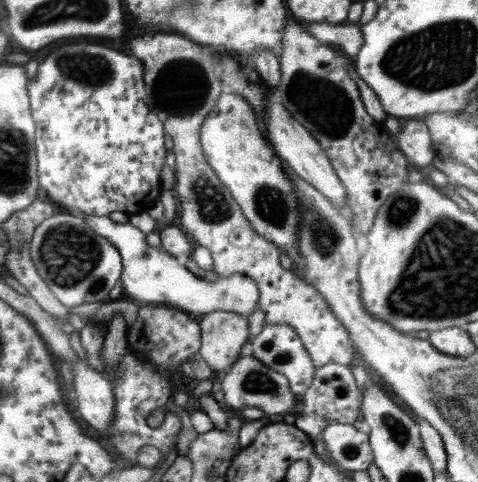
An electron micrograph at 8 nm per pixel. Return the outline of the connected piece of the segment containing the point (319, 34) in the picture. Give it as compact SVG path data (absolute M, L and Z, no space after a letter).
M310 22L310 34L324 45L336 44L337 50L352 60L363 45L363 32L359 24L336 25L328 22Z

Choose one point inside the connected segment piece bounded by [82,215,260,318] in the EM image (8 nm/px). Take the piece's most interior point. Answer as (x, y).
(150, 274)

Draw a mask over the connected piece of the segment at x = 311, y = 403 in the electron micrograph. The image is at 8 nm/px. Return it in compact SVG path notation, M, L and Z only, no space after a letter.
M344 364L322 365L322 368L316 368L314 378L310 388L299 396L302 401L302 412L295 414L296 428L306 433L310 440L314 440L320 436L321 432L332 423L351 424L360 420L360 404L362 394L355 383L351 366Z

